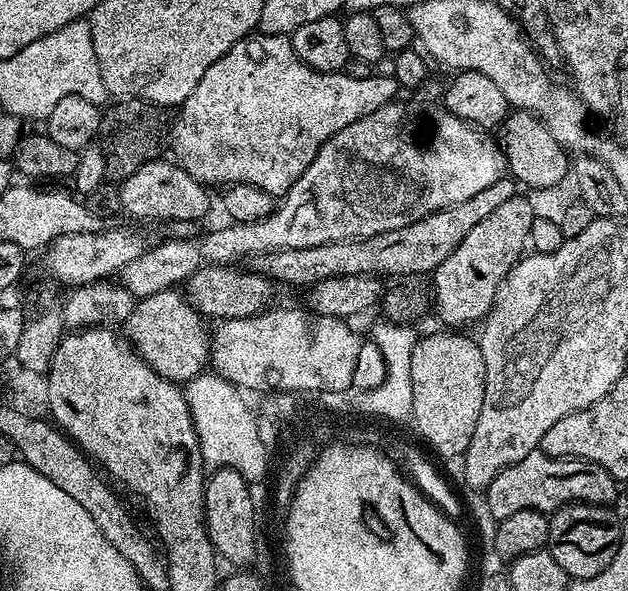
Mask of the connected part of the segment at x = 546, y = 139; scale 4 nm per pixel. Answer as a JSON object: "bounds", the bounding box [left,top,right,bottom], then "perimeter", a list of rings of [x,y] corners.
{"bounds":[500,110,572,190],"perimeter":[[[514,110],[507,113],[506,121],[500,127],[500,133],[502,133],[502,138],[500,137],[502,152],[506,155],[506,165],[515,183],[522,185],[523,182],[530,190],[550,190],[553,186],[560,185],[565,178],[567,181],[572,170],[571,155],[560,144],[556,144],[552,132],[548,132],[546,125],[535,114],[531,114],[528,110]]]}

